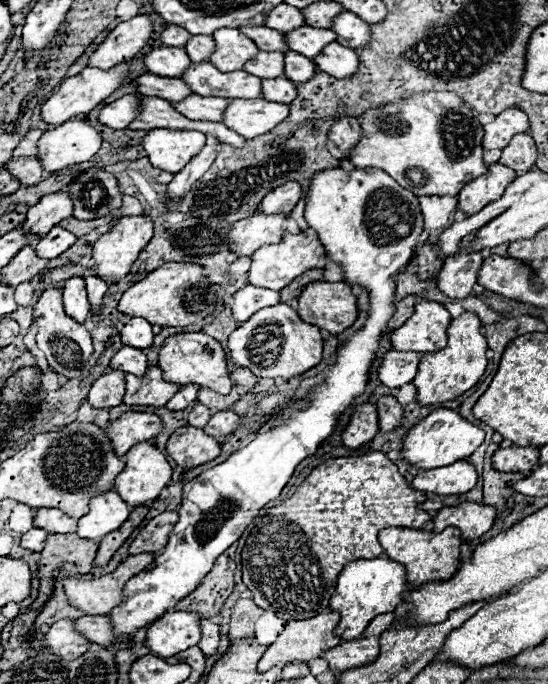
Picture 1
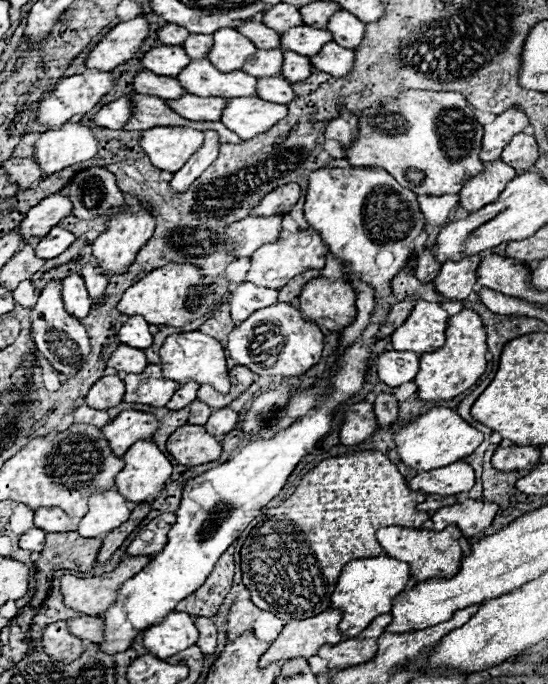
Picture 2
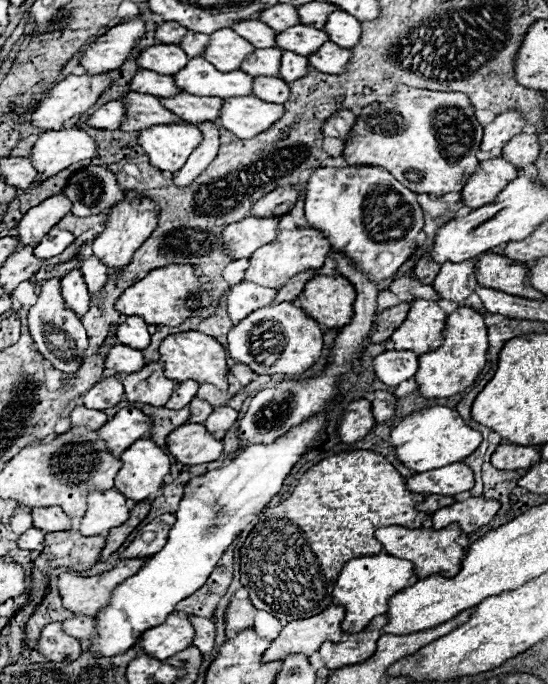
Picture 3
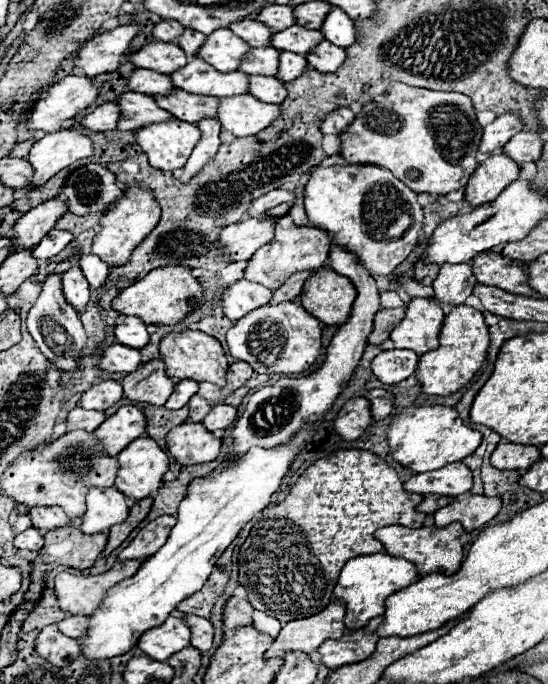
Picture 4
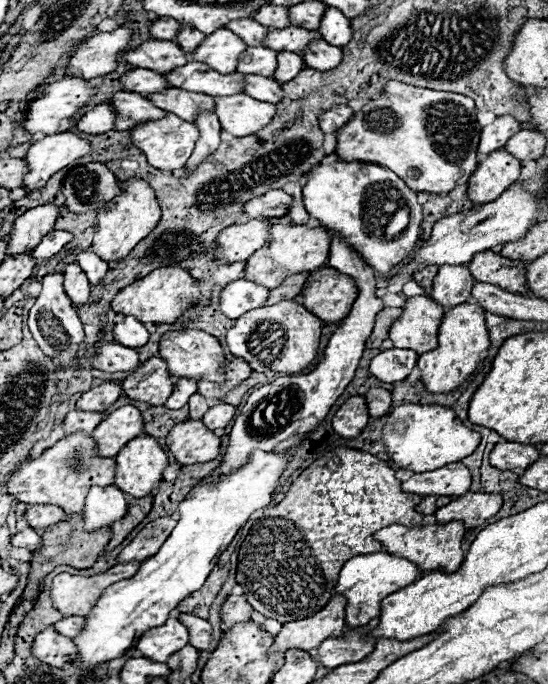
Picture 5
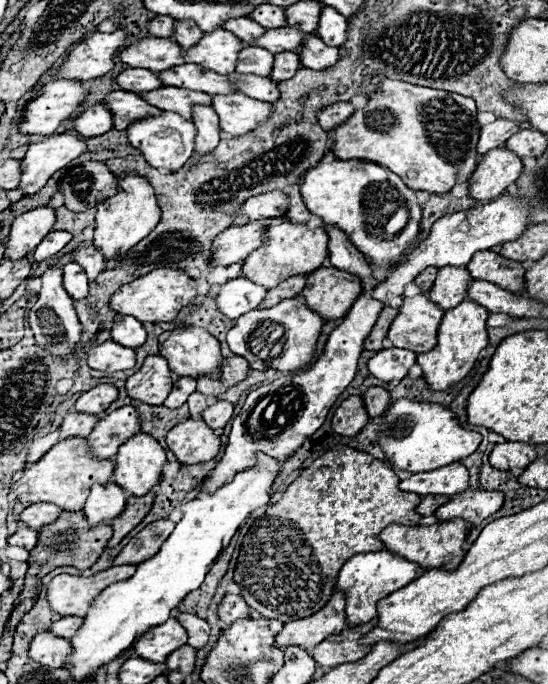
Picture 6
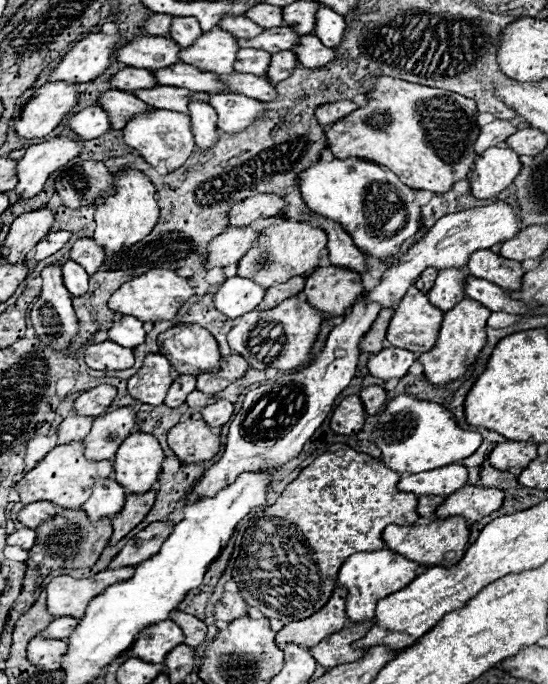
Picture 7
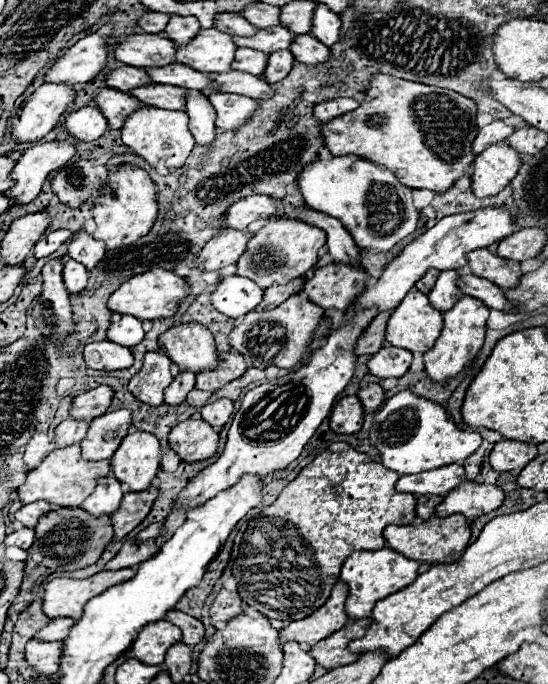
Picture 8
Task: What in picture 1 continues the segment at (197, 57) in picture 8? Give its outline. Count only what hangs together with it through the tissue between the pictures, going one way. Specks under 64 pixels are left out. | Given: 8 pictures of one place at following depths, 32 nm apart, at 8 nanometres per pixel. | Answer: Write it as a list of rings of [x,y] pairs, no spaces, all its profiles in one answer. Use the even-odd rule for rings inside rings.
[[[220,28],[214,32],[216,52],[212,52],[210,62],[220,72],[234,72],[242,70],[248,60],[252,60],[258,54],[258,48],[252,40],[242,36],[236,28]]]

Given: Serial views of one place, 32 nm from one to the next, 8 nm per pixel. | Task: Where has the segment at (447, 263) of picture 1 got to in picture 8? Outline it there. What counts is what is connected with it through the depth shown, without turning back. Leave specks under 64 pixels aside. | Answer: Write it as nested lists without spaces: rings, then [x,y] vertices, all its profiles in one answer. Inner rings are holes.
[[[444,270],[444,272],[440,272],[440,276],[436,280],[436,286],[428,294],[432,308],[438,308],[440,312],[446,312],[464,296],[460,292],[460,288],[456,286],[456,278],[458,276],[460,276],[458,270]]]

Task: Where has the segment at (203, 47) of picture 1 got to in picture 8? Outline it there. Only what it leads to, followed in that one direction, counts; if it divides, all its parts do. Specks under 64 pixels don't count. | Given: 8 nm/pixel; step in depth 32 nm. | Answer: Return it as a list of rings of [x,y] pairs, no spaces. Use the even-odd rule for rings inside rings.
[[[170,16],[170,24],[166,26],[166,36],[176,44],[188,44],[200,30],[198,18],[194,16]]]

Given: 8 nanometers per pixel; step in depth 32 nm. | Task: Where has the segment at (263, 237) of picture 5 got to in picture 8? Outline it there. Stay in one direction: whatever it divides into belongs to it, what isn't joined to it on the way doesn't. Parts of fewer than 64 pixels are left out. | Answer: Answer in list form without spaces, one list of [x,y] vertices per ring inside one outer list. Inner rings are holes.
[[[222,230],[218,232],[196,256],[196,266],[202,272],[220,270],[228,264],[236,264],[242,252],[246,250],[246,244],[250,240],[250,232],[244,230]]]

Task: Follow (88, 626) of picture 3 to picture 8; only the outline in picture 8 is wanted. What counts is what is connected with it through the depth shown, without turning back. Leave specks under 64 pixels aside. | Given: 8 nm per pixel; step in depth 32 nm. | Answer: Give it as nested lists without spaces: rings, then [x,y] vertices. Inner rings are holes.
[[[54,618],[44,628],[40,628],[34,638],[36,640],[64,640],[74,626],[72,618]]]

